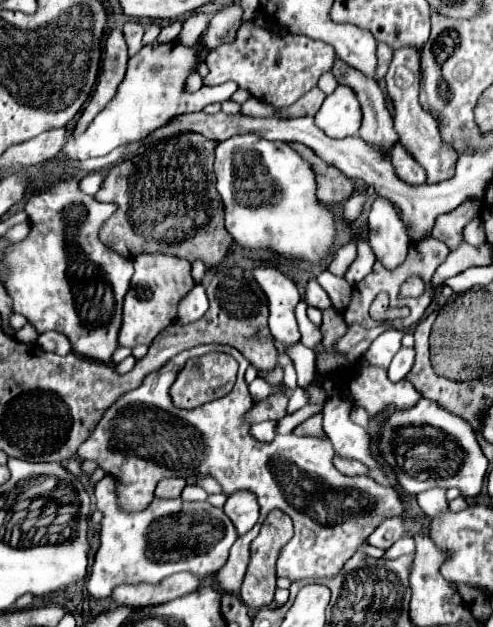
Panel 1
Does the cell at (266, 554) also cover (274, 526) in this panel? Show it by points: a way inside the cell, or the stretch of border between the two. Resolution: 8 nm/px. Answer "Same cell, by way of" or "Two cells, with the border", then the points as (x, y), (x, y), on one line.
Same cell, by way of (268, 540)

